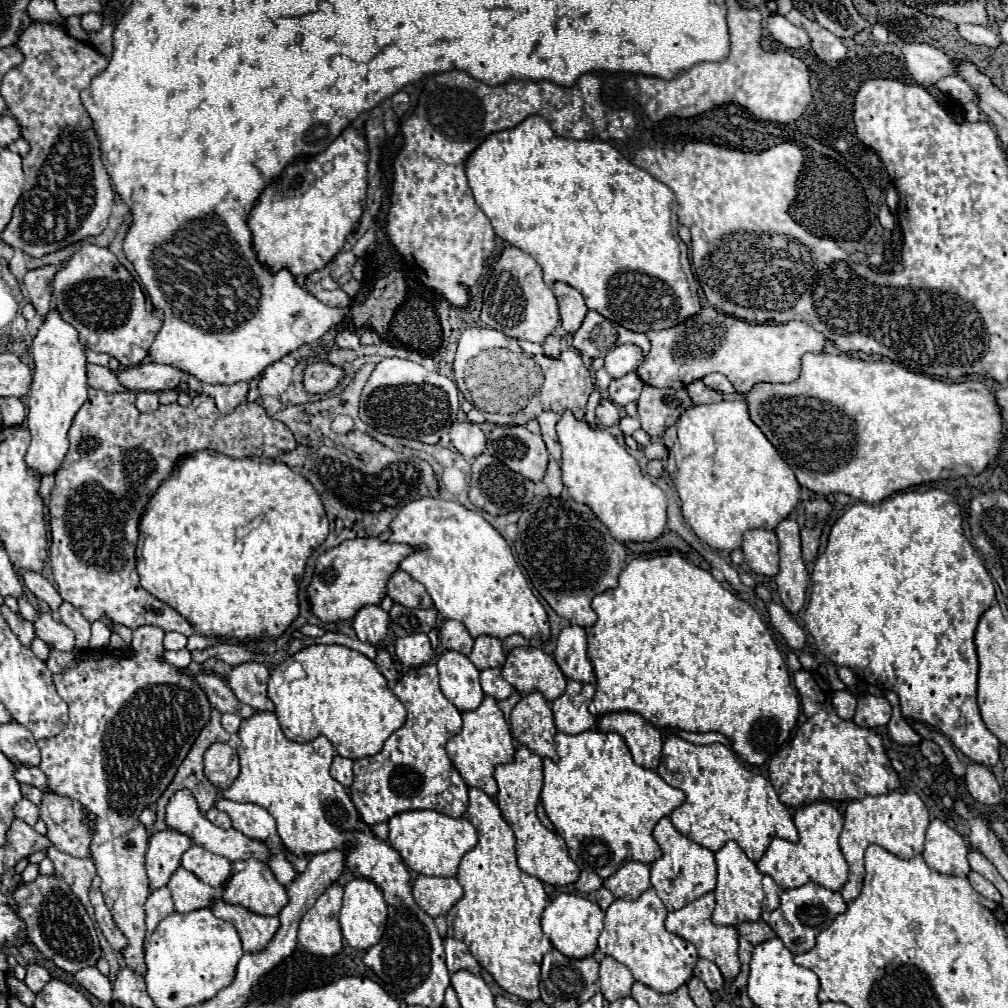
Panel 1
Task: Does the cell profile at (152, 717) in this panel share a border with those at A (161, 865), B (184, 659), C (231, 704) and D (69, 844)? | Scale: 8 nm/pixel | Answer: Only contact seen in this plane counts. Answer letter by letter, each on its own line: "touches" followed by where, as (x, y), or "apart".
A: touches (144, 865)
B: touches (166, 661)
C: touches (197, 685)
D: touches (85, 811)

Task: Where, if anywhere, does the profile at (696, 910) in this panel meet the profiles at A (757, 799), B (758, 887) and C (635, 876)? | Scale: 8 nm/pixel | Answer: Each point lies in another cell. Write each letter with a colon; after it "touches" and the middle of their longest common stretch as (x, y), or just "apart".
A: apart
B: touches (712, 913)
C: apart

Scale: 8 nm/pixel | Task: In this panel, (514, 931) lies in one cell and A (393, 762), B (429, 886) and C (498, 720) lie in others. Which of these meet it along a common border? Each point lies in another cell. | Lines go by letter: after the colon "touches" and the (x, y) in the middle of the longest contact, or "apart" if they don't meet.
A: touches (468, 802)
B: touches (462, 895)
C: touches (482, 791)

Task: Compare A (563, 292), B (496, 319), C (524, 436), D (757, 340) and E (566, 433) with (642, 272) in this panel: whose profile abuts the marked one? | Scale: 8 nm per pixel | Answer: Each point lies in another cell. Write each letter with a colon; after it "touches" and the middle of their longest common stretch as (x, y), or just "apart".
A: touches (575, 289)
B: touches (534, 260)
C: apart
D: touches (676, 323)
E: apart

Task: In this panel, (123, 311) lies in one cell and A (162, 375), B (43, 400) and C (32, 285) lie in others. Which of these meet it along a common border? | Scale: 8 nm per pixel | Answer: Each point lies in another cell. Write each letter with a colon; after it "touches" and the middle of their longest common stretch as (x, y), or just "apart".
A: touches (135, 365)
B: touches (71, 325)
C: touches (51, 288)

